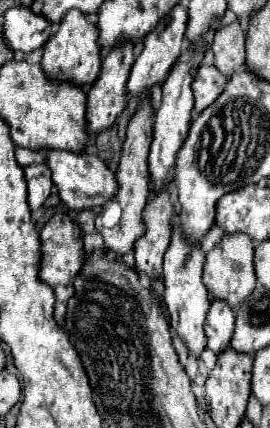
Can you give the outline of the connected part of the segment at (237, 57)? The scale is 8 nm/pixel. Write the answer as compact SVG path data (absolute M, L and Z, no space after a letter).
M239 22L217 28L211 50L215 54L215 66L225 76L231 76L237 68L241 68L245 64L245 32Z

